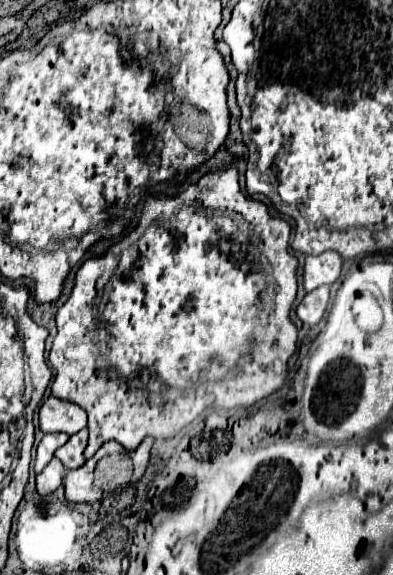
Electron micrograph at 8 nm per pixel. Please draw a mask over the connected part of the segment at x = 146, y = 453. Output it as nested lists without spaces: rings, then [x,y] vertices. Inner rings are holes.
[[[146,438],[136,450],[128,452],[130,458],[132,458],[132,462],[134,462],[134,476],[136,476],[136,482],[144,476],[144,472],[146,472],[146,468],[148,468],[152,444],[154,444],[154,440],[152,440],[152,438]]]

